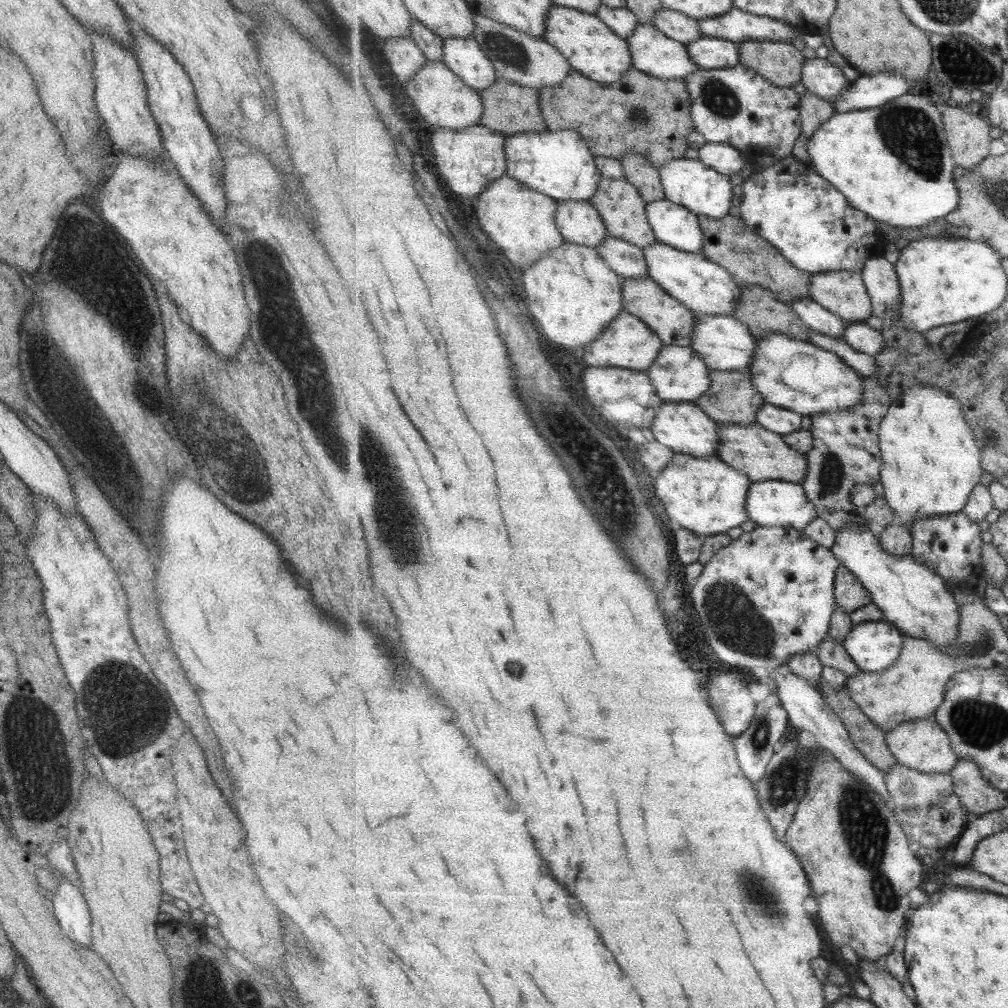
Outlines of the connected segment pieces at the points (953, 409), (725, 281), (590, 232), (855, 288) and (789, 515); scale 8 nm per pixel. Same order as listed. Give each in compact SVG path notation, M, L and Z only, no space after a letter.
M917 385L902 392L881 423L880 448L884 462L881 469L884 498L895 510L901 525L906 527L911 527L913 522L919 522L923 518L963 512L971 494L983 478L982 450L979 449L974 430L966 419L963 403L939 387Z
M657 239L645 250L649 277L661 285L671 296L682 301L697 314L731 315L738 307L741 287L723 265L712 261L703 253L681 252Z
M588 200L558 201L557 225L565 240L587 248L599 248L609 237L606 221Z
M812 273L810 297L843 320L863 322L874 312L862 273Z
M781 480L752 482L747 498L749 517L757 527L783 527L803 531L813 520L819 518L816 506L808 500L801 483Z

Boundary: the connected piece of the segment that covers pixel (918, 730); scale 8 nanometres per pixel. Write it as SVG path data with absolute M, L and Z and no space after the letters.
M927 715L924 719L909 721L886 734L886 741L891 752L899 763L921 772L949 773L956 766L958 753L951 744L951 739L945 729L939 724L935 715Z

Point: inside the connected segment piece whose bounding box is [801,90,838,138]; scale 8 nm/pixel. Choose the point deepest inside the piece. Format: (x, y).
(815, 111)

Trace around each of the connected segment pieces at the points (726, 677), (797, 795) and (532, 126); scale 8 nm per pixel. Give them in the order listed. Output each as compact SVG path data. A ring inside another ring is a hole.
M723 674L711 680L711 686L707 686L710 705L718 713L726 731L736 737L741 736L749 730L757 710L749 682L739 674Z
M791 740L787 746L780 746L773 755L764 778L760 778L755 783L758 794L761 794L759 799L763 812L767 812L767 816L771 816L771 824L775 824L775 830L779 832L781 840L785 838L785 834L790 829L791 822L798 811L798 806L807 794L810 768L814 752L817 749L823 749L823 747L818 745L816 748L804 748L797 740Z
M499 75L497 80L480 95L485 105L482 114L481 125L494 129L510 137L518 132L545 132L547 123L543 116L539 98L540 90L513 83L509 79Z

